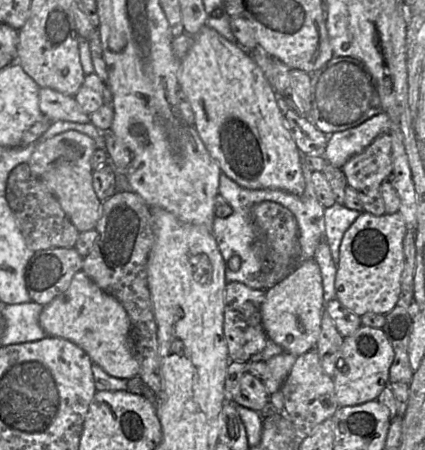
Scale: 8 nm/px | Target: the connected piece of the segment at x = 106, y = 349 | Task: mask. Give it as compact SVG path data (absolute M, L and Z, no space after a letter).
M84 272L74 274L68 287L43 309L39 324L47 336L63 338L78 345L93 363L106 373L121 379L131 379L139 374L130 321L127 312L112 295L102 290Z

